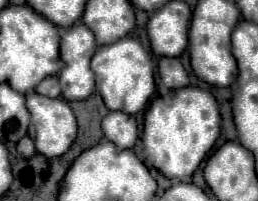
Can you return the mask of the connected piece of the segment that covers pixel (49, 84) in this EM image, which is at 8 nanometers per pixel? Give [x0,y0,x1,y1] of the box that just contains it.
[35,77,61,97]

